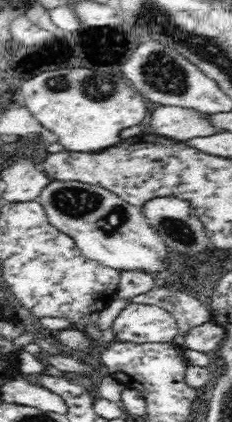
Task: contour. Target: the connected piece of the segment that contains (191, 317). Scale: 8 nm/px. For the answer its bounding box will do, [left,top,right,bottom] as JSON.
[131,286,212,349]

